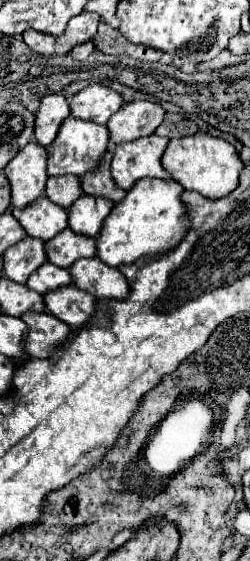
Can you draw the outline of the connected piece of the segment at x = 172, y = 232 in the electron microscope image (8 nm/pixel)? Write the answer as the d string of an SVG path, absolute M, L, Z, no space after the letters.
M143 178L121 204L115 204L97 238L97 256L109 266L133 264L143 256L157 256L173 250L191 226L191 212L183 202L183 186L173 180Z

